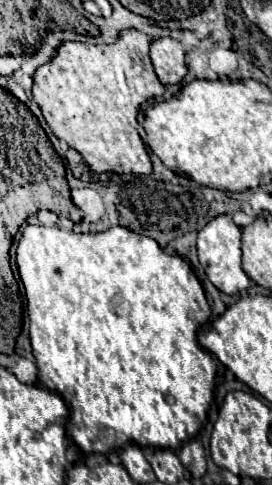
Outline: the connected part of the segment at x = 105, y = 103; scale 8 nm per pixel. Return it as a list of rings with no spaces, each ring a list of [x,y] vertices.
[[[136,29],[122,31],[112,45],[66,41],[58,55],[38,67],[34,75],[34,101],[40,105],[52,133],[76,149],[96,173],[152,173],[150,155],[136,133],[136,117],[140,105],[150,97],[162,97],[166,87],[154,73],[148,49],[148,35]]]

